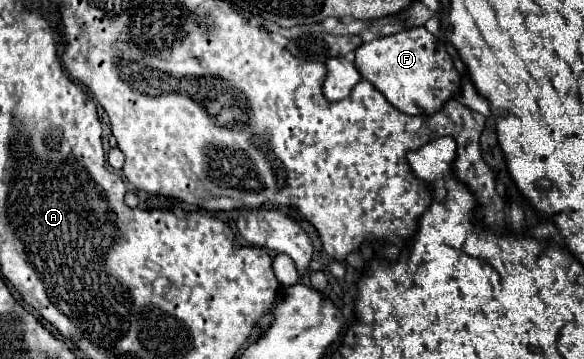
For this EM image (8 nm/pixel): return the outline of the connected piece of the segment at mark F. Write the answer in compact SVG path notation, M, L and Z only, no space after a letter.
M415 27L363 43L355 51L355 67L361 77L373 83L393 107L407 115L437 113L445 101L455 97L461 89L461 75L457 73L445 43L431 35L425 27Z

